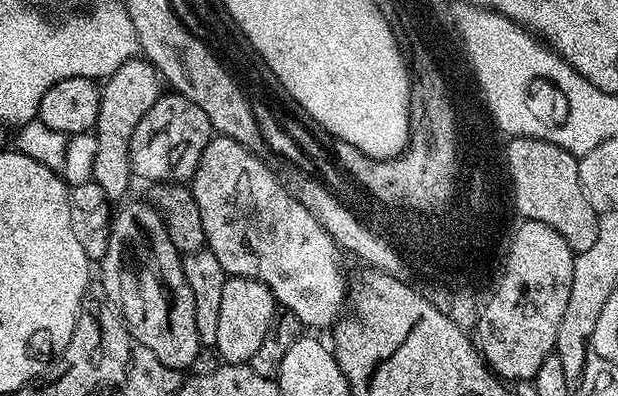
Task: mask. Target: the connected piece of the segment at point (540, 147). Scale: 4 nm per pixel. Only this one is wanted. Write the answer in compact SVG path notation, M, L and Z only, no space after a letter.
M515 136L505 142L506 164L514 171L518 188L530 186L532 188L530 196L532 198L540 196L540 200L548 200L548 194L552 194L550 210L540 212L542 222L552 226L556 234L560 234L560 238L571 240L575 253L588 250L596 242L600 216L590 205L580 186L579 157L552 142L537 140L534 136Z

